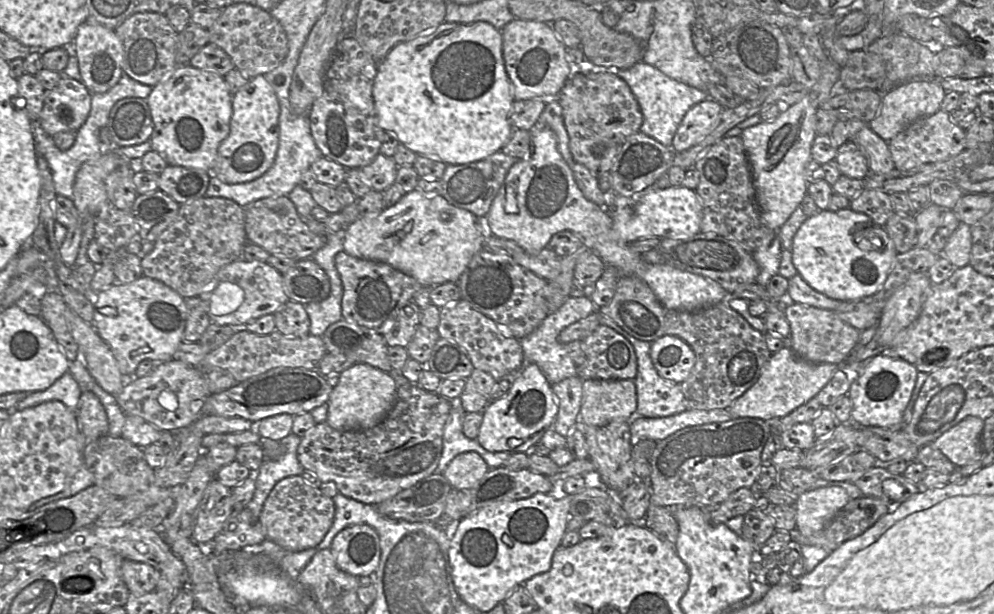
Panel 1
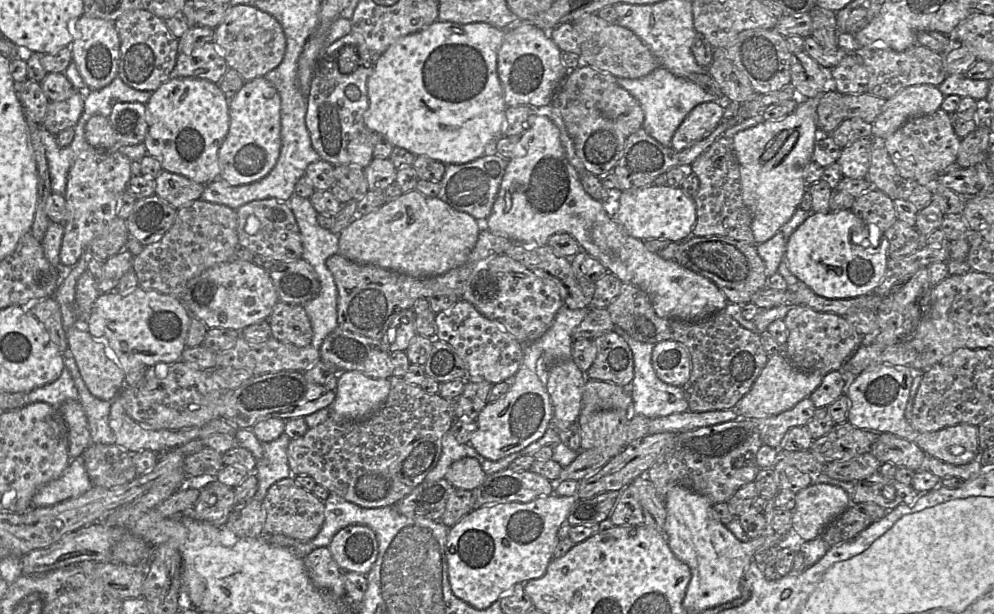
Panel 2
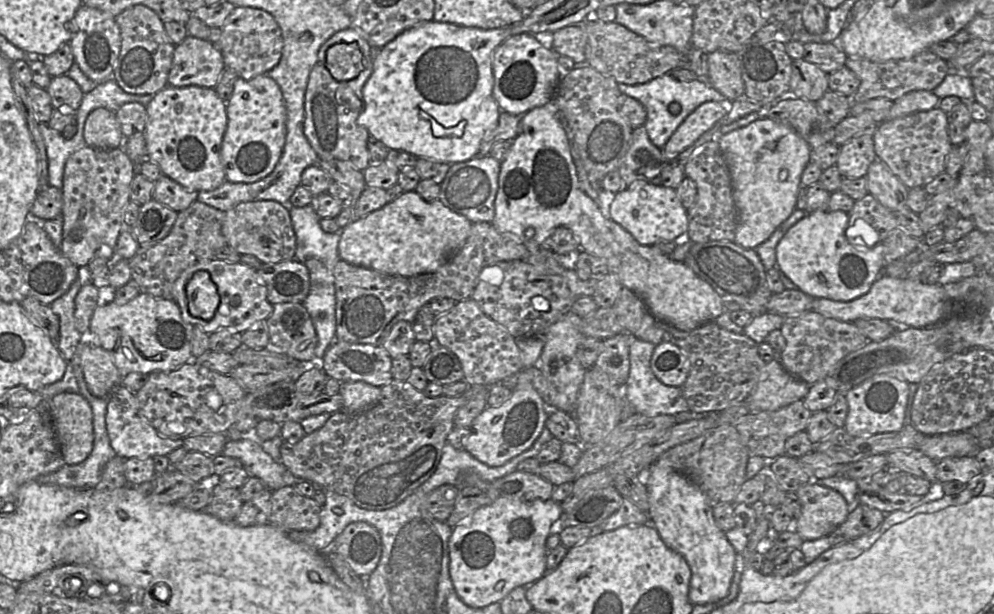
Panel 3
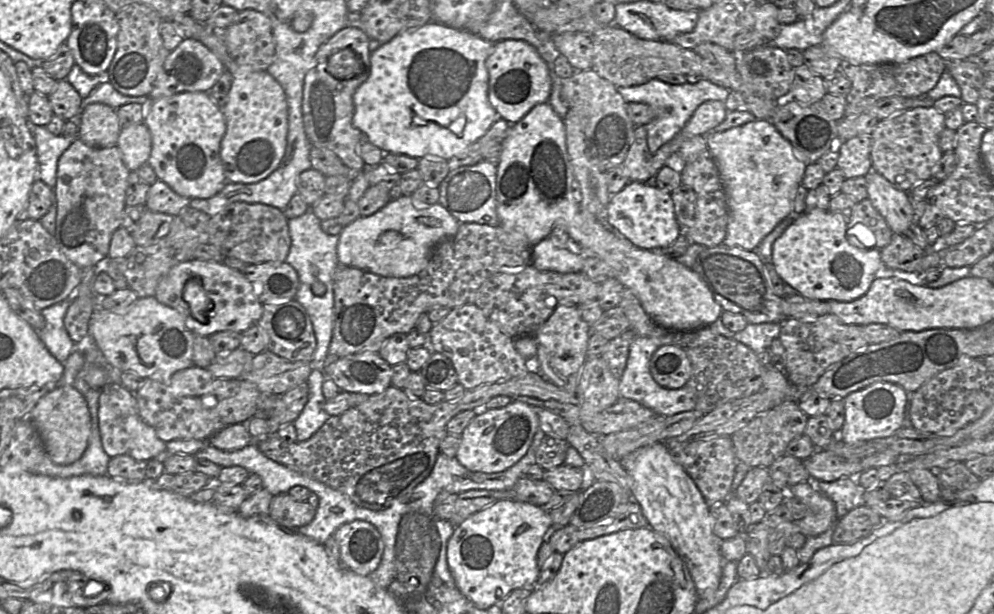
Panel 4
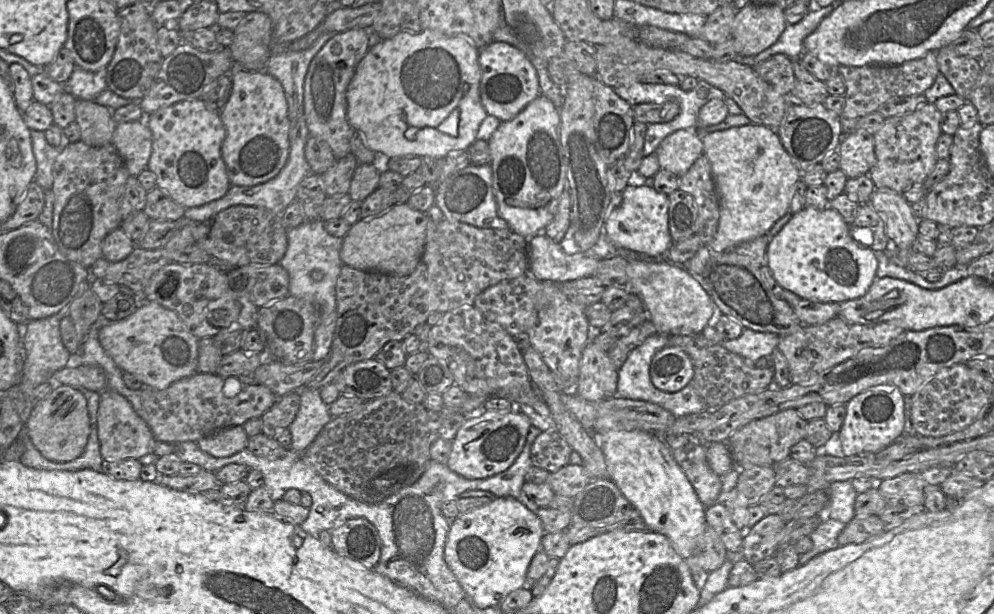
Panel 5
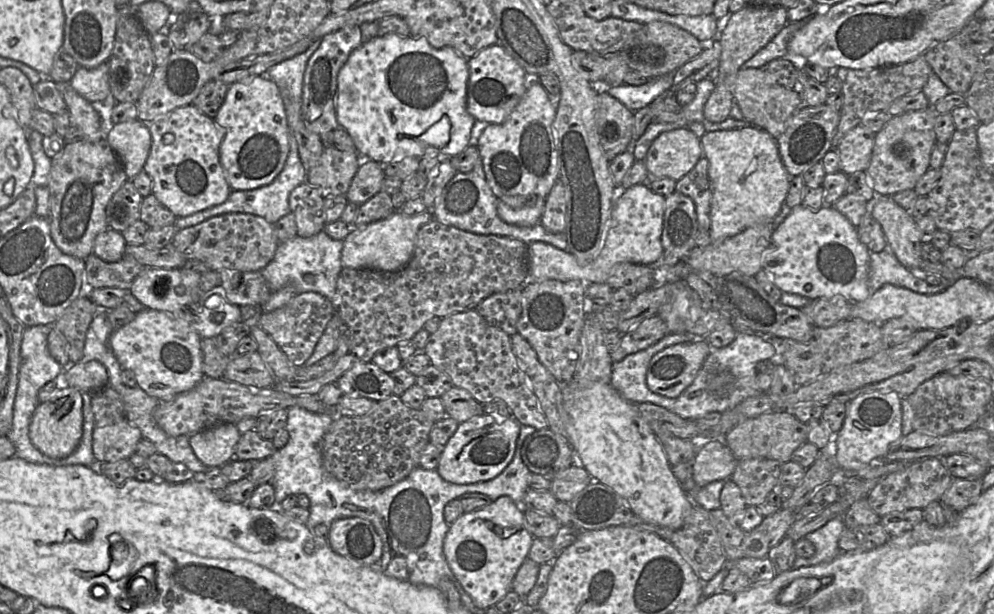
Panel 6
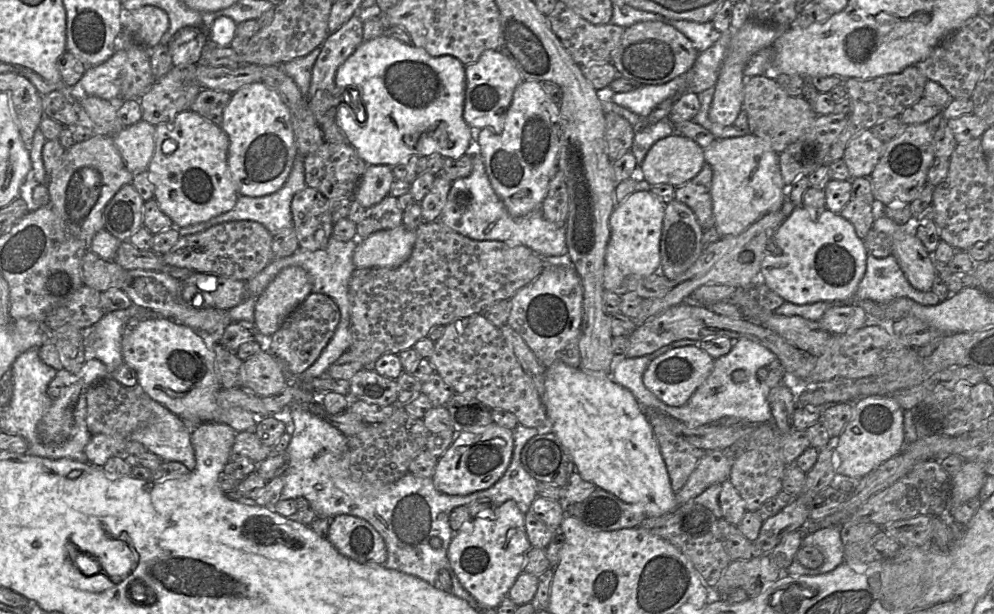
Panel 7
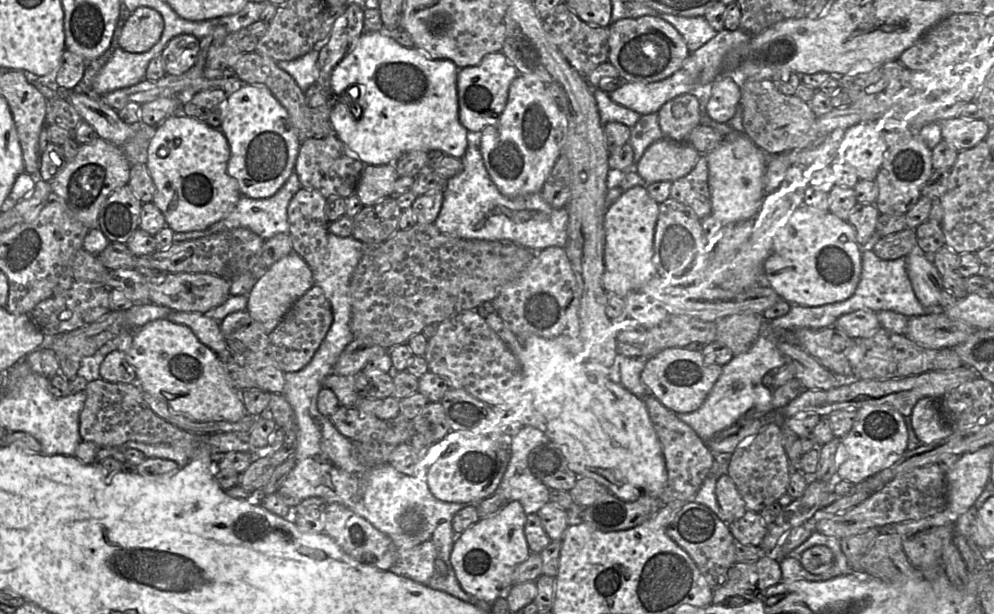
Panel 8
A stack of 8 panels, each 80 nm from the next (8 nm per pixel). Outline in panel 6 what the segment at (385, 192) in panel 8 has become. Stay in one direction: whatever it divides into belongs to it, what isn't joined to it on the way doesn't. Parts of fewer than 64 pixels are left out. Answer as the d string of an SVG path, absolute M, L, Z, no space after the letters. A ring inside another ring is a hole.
M361 160L359 168L352 179L348 192L348 201L357 205L367 202L382 191L385 180L384 166L372 160Z

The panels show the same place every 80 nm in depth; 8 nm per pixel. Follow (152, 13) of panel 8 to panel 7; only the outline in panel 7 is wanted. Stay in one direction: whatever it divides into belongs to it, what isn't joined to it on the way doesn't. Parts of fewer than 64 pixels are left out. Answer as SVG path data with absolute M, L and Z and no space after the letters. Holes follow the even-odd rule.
M145 5L132 12L123 12L123 33L146 48L158 45L168 27L168 16L159 7Z

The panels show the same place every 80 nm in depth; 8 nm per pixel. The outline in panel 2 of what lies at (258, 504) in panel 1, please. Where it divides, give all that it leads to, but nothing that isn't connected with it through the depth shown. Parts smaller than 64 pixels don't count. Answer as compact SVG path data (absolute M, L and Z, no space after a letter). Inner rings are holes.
M282 434L274 441L262 443L264 454L254 472L258 479L255 500L263 501L269 488L278 481L296 477L288 465L287 448L290 441L291 439L286 434Z

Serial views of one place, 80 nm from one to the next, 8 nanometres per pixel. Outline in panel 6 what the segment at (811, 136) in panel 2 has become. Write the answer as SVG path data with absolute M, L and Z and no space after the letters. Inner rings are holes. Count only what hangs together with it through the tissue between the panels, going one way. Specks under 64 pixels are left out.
M748 126L706 133L700 143L709 163L711 244L720 244L749 227L771 224L785 203L792 178L779 155L777 140L758 127Z

